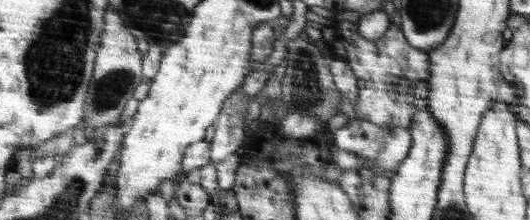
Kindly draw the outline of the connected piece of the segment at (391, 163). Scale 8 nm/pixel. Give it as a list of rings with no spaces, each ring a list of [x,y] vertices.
[[[365,120],[351,121],[351,123],[340,122],[331,136],[333,137],[333,145],[339,149],[352,151],[385,170],[398,169],[399,164],[408,157],[413,146],[412,132],[409,131],[409,128],[395,127],[395,129],[387,130]]]

